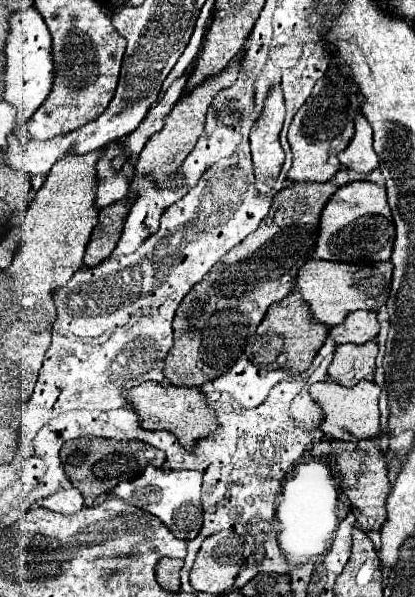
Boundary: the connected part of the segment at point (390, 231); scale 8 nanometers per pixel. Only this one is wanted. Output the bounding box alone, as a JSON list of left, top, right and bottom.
[313,181,395,263]

